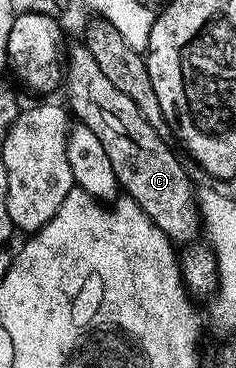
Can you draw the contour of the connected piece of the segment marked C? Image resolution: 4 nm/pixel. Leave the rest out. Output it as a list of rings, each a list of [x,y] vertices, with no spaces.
[[[77,44],[67,47],[62,90],[68,93],[67,109],[75,117],[76,114],[80,117],[77,118],[79,125],[90,128],[90,132],[98,136],[102,148],[106,148],[114,176],[120,182],[120,190],[134,199],[138,208],[142,208],[152,223],[162,228],[167,238],[180,243],[190,241],[196,233],[199,235],[202,215],[196,200],[196,190],[183,164],[164,143],[165,135],[154,132],[154,128],[146,124],[146,116],[138,112],[134,100],[110,84],[110,79],[103,74],[102,68],[98,68],[94,56],[90,56],[87,46]]]

